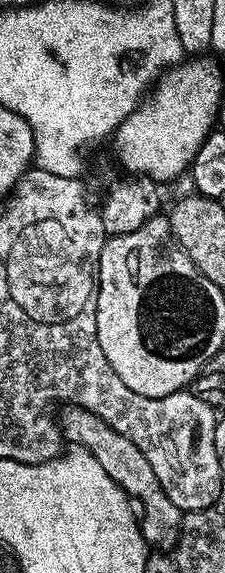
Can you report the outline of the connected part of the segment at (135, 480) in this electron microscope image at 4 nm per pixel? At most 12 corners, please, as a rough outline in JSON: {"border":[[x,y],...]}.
{"border":[[84,407],[57,422],[141,512],[148,548],[174,547],[184,512],[129,437]]}

